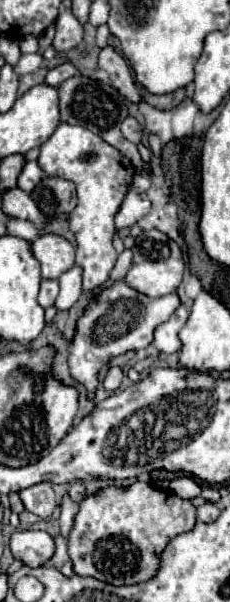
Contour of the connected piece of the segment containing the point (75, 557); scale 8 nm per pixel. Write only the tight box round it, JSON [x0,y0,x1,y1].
[67,481,195,585]

